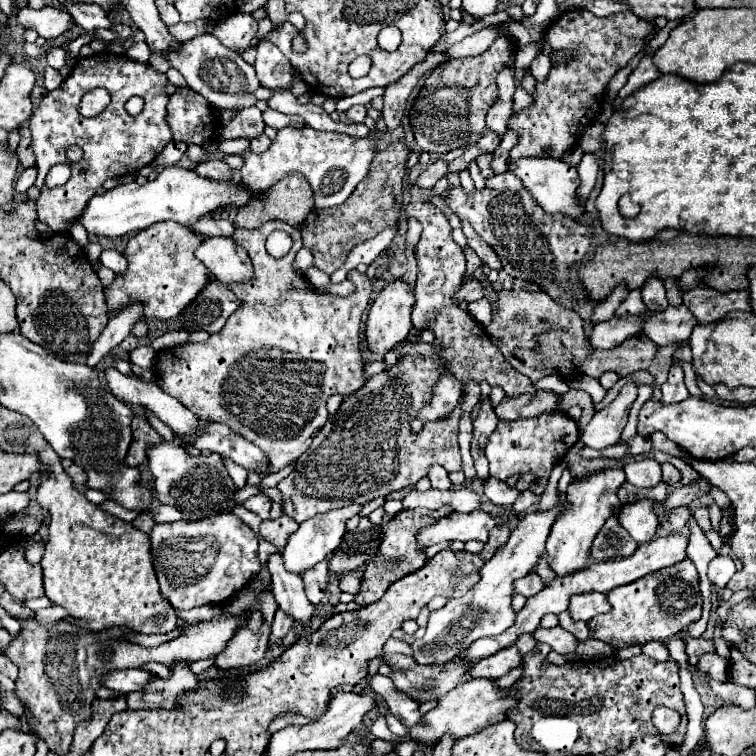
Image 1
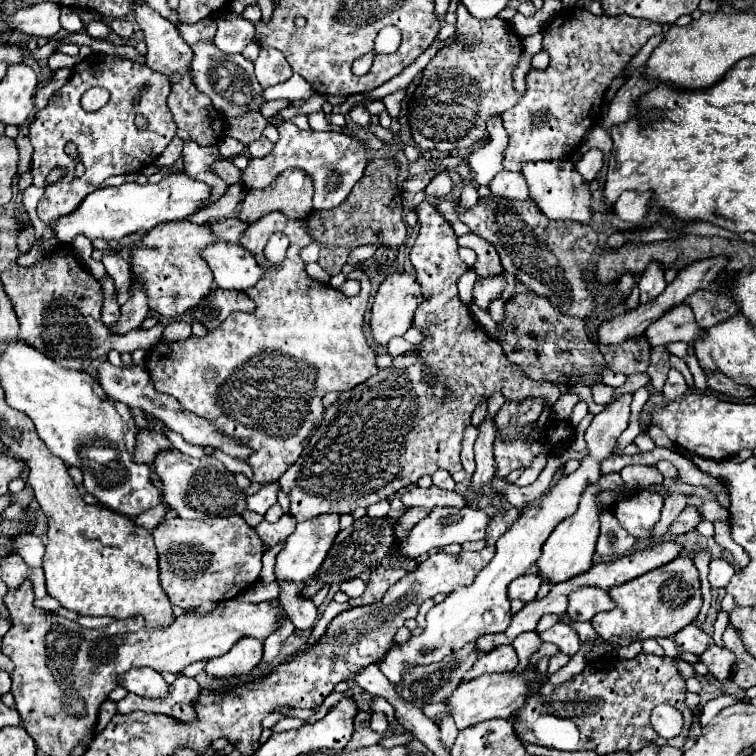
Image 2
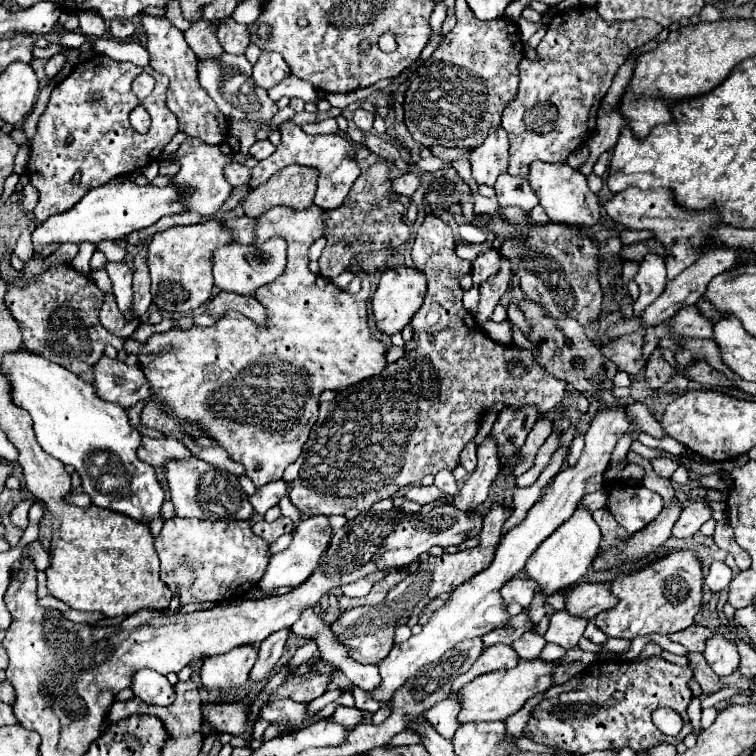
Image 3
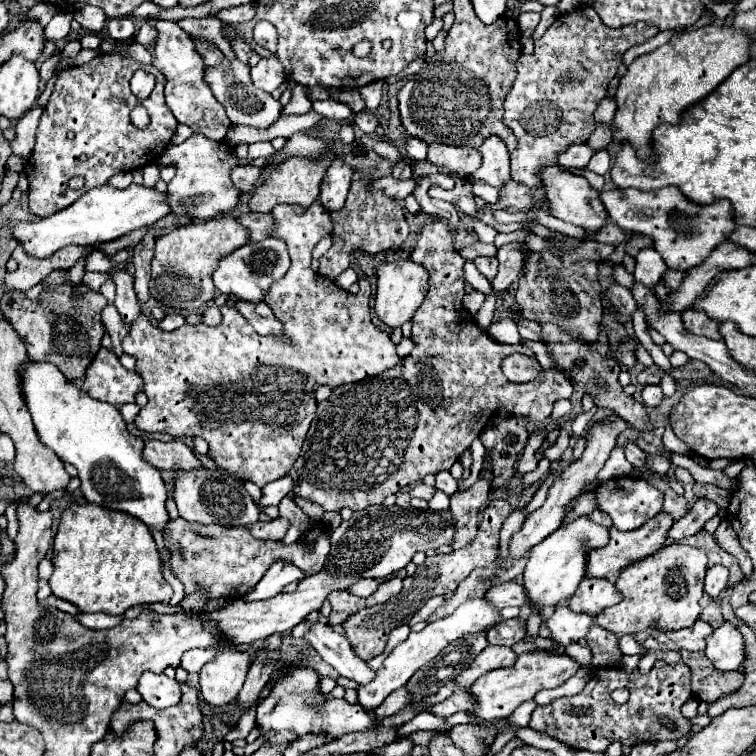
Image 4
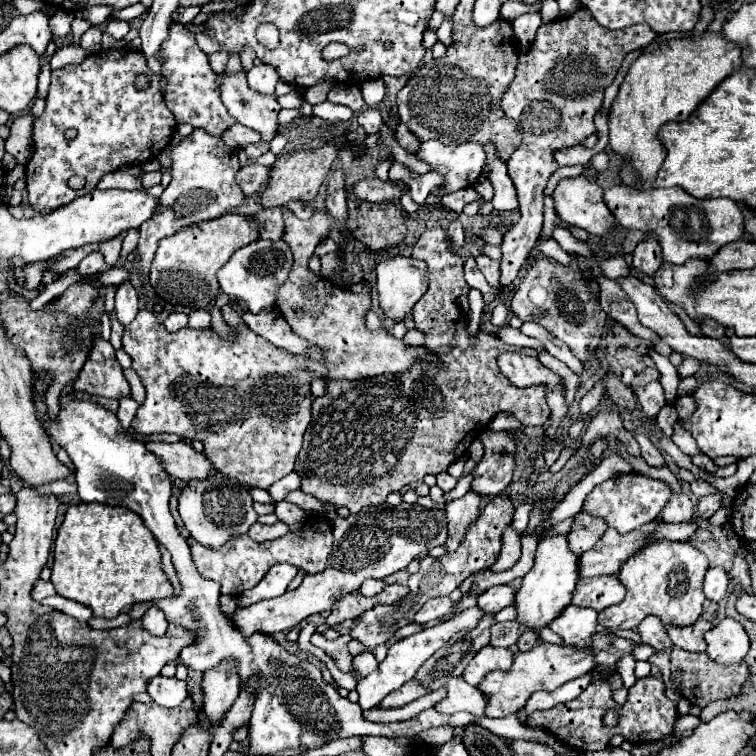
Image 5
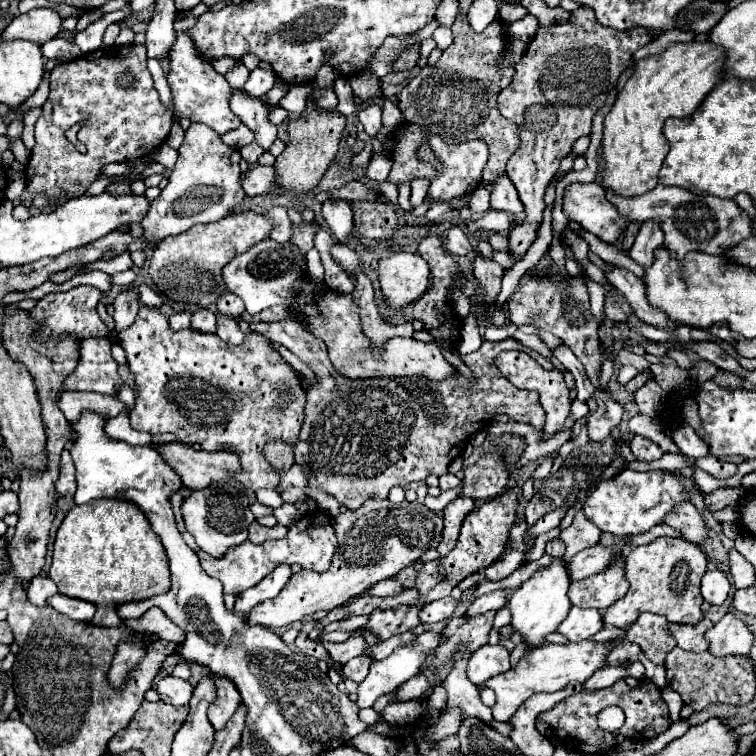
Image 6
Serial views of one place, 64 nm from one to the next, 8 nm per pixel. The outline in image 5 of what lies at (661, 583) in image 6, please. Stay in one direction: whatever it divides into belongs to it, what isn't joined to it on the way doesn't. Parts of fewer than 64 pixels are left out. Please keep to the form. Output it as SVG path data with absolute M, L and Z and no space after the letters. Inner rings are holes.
M656 540L634 554L618 572L626 586L626 598L598 614L598 624L610 630L634 630L646 616L658 616L664 626L688 626L702 614L702 580L708 570L708 558L688 542Z

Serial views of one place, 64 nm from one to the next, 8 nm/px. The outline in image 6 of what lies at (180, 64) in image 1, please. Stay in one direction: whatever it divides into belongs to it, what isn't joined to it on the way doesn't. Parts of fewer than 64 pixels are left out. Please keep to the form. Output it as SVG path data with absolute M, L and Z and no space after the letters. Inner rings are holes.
M232 88L230 108L242 120L242 124L246 124L256 134L256 144L268 150L276 140L276 126L268 118L274 110L272 104L262 98L246 96L242 88Z

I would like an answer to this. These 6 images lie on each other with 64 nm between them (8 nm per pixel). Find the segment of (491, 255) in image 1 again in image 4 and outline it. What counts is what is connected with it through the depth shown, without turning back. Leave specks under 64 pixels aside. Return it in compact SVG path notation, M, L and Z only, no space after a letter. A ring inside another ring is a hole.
M482 256L482 258L476 258L474 264L476 264L476 268L480 270L480 274L486 276L488 280L496 276L496 268L498 268L498 260L496 260L496 258L484 258L484 256Z

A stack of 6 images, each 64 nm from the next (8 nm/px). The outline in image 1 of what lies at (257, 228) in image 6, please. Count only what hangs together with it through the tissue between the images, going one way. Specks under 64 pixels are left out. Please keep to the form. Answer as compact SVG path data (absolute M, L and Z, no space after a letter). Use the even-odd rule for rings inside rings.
M174 222L152 224L152 228L134 234L126 246L128 268L122 276L116 276L108 288L104 288L108 310L118 314L130 304L142 304L144 320L170 320L178 316L208 282L208 270L204 270L204 264L194 256L200 242L202 240L188 226Z

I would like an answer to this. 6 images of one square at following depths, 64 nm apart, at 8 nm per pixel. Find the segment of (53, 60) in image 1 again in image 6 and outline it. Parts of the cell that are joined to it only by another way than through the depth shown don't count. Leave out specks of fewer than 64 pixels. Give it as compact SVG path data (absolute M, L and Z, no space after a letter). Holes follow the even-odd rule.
M46 70L44 76L42 76L42 82L40 82L40 88L34 92L34 96L32 96L30 100L26 100L24 106L18 108L18 110L20 110L20 112L16 112L18 116L24 116L30 108L34 108L34 106L42 106L42 104L46 102L46 98L48 98L48 76L50 76L50 72Z

